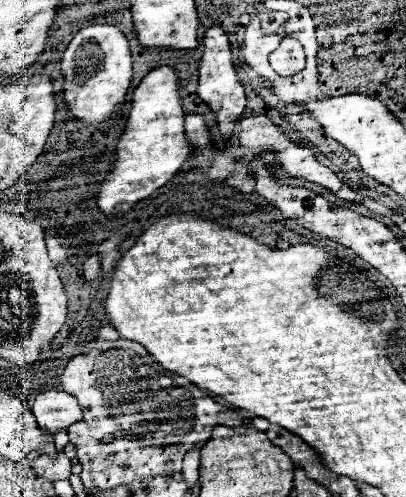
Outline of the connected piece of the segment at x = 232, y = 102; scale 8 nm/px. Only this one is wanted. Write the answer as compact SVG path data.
M219 25L209 27L205 31L205 35L203 35L203 57L199 61L199 87L197 87L197 95L213 109L221 133L225 137L231 137L235 123L241 119L241 115L245 111L247 95L245 95L241 79L237 77L237 69L233 65L229 35Z

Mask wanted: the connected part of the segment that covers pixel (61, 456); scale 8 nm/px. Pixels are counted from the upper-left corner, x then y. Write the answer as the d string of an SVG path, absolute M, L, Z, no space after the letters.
M67 445L63 451L55 451L55 455L37 455L33 457L33 469L39 477L57 481L57 479L69 479L71 475L71 459L73 459L75 449Z

